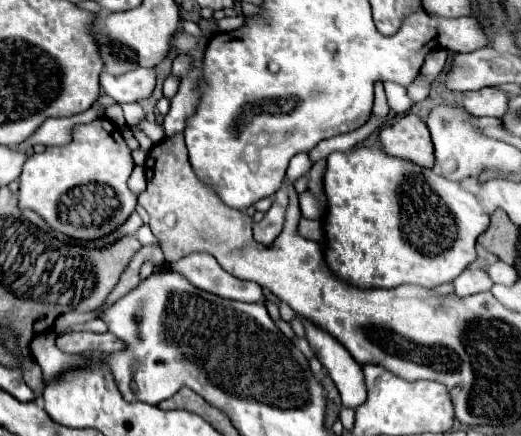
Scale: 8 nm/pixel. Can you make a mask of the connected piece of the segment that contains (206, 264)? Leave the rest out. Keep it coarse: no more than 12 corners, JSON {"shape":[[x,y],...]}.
{"shape":[[211,254],[169,268],[221,298],[263,302],[259,284],[231,276]]}

